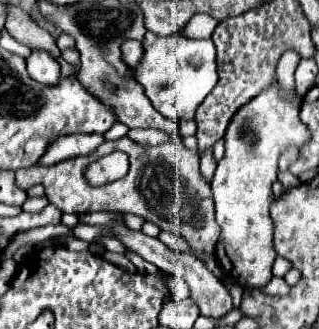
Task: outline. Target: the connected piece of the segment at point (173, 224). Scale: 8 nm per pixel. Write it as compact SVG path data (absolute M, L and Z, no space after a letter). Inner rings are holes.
M124 136L114 142L102 142L98 150L86 156L68 158L48 168L30 166L26 170L18 170L16 184L22 190L42 184L46 188L48 202L56 206L60 212L86 214L102 210L102 212L138 214L144 220L156 224L160 230L184 238L196 252L206 254L214 252L220 234L220 226L214 220L214 200L210 182L200 174L200 156L198 152L188 150L184 148L184 144L178 142L164 142L160 146L140 146ZM114 150L128 154L130 158L128 174L102 188L92 188L84 178L86 166L96 158L106 156Z

